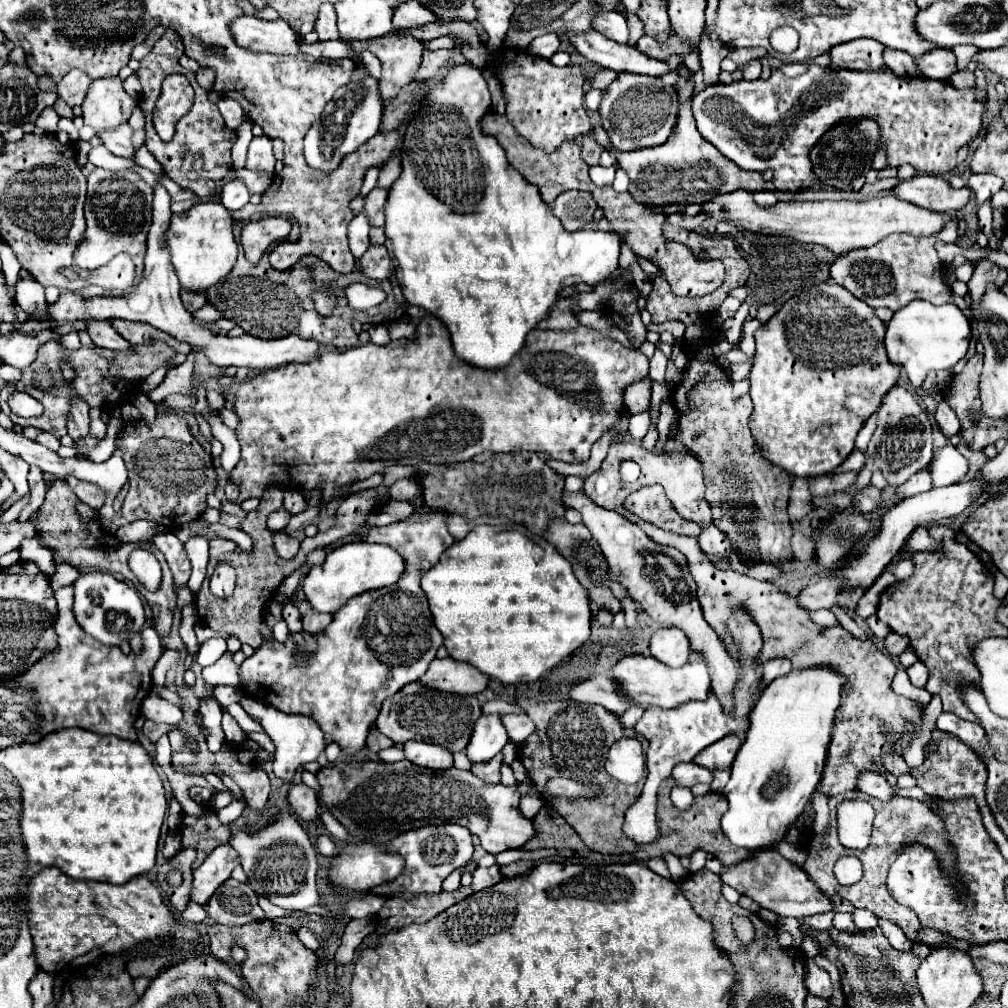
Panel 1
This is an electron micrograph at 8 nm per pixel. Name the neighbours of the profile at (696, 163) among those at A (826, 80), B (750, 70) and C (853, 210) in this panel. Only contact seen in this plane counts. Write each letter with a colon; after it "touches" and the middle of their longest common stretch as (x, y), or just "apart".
A: touches (714, 145)
B: apart
C: touches (732, 191)

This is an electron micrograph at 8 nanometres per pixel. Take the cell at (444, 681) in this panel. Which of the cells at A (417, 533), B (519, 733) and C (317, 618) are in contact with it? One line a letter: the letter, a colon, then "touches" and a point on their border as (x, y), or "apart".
A: touches (427, 668)
B: apart
C: apart

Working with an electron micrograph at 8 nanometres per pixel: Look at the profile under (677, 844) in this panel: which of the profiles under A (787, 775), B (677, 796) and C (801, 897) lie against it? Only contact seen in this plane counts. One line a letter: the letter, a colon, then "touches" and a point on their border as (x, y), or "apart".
A: touches (724, 833)
B: touches (676, 806)
C: touches (739, 860)

